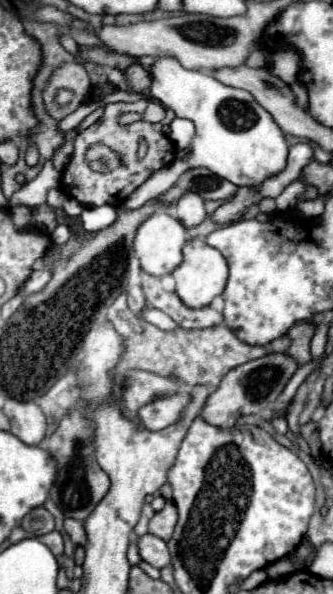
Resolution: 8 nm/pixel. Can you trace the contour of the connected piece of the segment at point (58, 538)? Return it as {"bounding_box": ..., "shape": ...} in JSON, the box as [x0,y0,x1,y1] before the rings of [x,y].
{"bounding_box":[38,531,64,555],"shape":[[[50,531],[46,535],[38,537],[54,555],[62,555],[64,553],[64,543],[62,543],[62,535],[58,531]]]}

